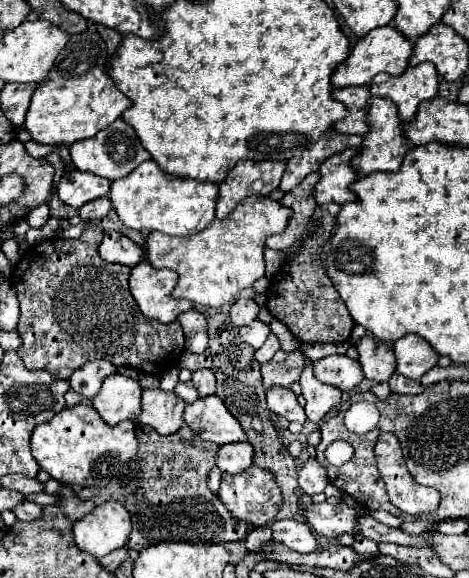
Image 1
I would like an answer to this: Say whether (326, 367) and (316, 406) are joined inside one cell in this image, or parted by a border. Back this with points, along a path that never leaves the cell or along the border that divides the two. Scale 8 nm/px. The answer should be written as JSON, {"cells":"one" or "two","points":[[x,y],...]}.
{"cells":"two","points":[[312,361],[312,369],[316,374],[315,378],[323,384],[336,386],[343,392]]}

